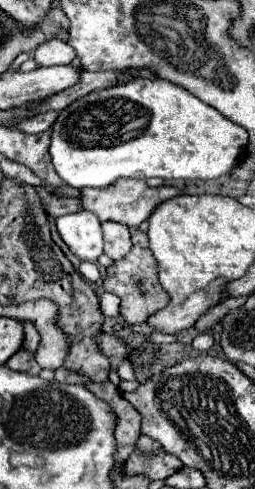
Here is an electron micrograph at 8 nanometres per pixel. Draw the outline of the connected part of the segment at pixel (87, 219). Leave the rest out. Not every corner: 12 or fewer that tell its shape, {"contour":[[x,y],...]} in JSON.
{"contour":[[84,210],[60,216],[62,240],[80,260],[102,254],[100,220]]}

